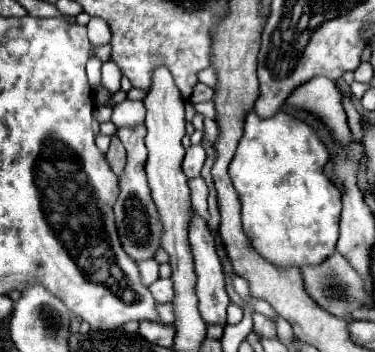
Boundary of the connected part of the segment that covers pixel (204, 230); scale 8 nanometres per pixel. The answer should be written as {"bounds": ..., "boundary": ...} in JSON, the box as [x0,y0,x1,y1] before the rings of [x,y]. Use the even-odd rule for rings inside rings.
{"bounds":[189,214,229,324],"boundary":[[[197,214],[191,218],[189,226],[189,240],[195,256],[195,274],[197,274],[197,296],[199,296],[199,312],[207,324],[227,324],[227,306],[229,306],[229,296],[225,292],[225,280],[223,280],[223,270],[221,270],[221,258],[215,248],[215,238],[211,236],[207,222],[201,220]]]}

